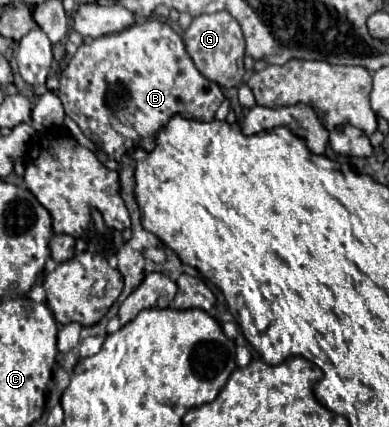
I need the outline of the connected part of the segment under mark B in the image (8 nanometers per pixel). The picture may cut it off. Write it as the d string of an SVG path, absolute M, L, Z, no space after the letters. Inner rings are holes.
M156 18L82 44L60 76L58 92L64 112L80 126L84 136L100 144L112 160L120 160L134 146L152 150L154 134L174 114L194 120L212 120L224 100L220 86L196 70L184 50L182 38L166 22ZM112 116L132 128L142 140L130 140L116 132L110 122Z

